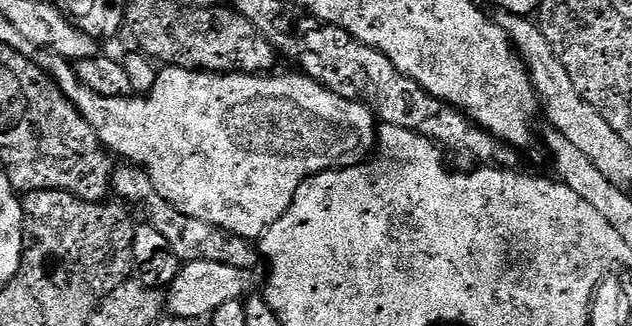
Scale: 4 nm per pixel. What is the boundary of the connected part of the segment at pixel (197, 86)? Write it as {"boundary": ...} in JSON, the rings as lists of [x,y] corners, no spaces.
{"boundary":[[[51,54],[42,58],[44,59],[40,61],[41,68],[61,90],[66,99],[73,104],[78,114],[93,128],[105,150],[112,153],[119,151],[120,154],[127,155],[130,158],[127,160],[133,166],[145,171],[147,177],[152,181],[156,193],[160,193],[160,197],[167,199],[180,214],[192,217],[196,221],[204,221],[213,227],[219,227],[222,231],[227,231],[229,235],[239,235],[251,241],[261,240],[262,234],[276,221],[280,221],[280,217],[284,217],[284,213],[296,197],[296,189],[300,189],[300,185],[305,179],[325,171],[336,171],[344,167],[354,166],[355,163],[367,158],[368,152],[366,150],[369,147],[371,150],[376,143],[376,120],[374,114],[363,103],[355,103],[352,99],[345,99],[332,93],[327,87],[323,87],[321,83],[311,79],[305,73],[297,73],[298,75],[278,75],[279,73],[239,75],[237,73],[200,71],[188,67],[166,65],[157,72],[155,84],[146,94],[106,98],[98,97],[96,92],[83,85],[69,60]]]}

